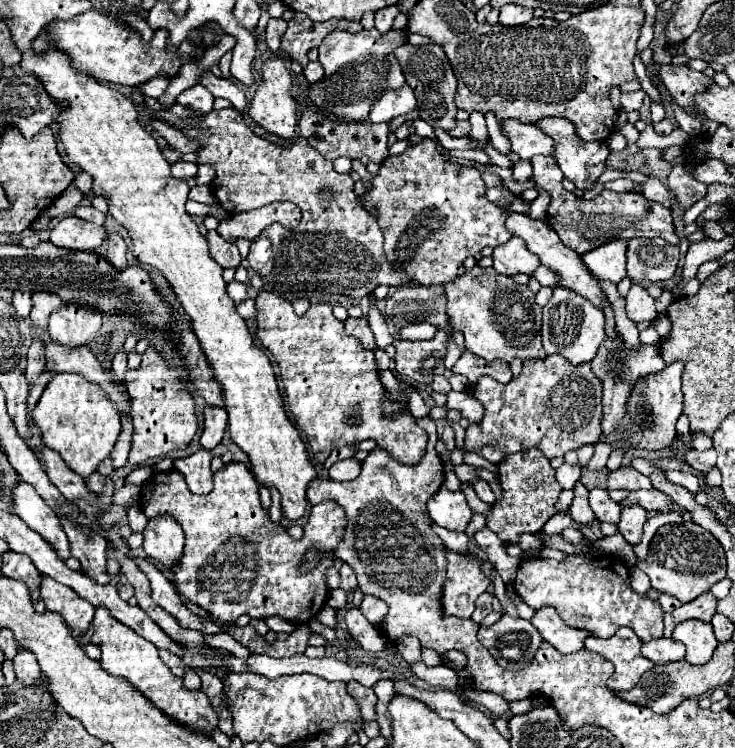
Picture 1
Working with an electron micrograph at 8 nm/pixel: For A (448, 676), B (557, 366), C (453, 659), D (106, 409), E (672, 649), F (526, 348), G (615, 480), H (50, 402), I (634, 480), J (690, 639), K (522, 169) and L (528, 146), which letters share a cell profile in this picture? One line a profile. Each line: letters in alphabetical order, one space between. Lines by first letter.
A
B
C
D H
E
F
G I
J
K
L

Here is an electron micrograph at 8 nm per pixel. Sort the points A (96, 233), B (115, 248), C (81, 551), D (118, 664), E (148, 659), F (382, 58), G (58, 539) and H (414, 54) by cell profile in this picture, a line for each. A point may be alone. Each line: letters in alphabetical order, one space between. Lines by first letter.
A
B
C
D E
F
G
H

